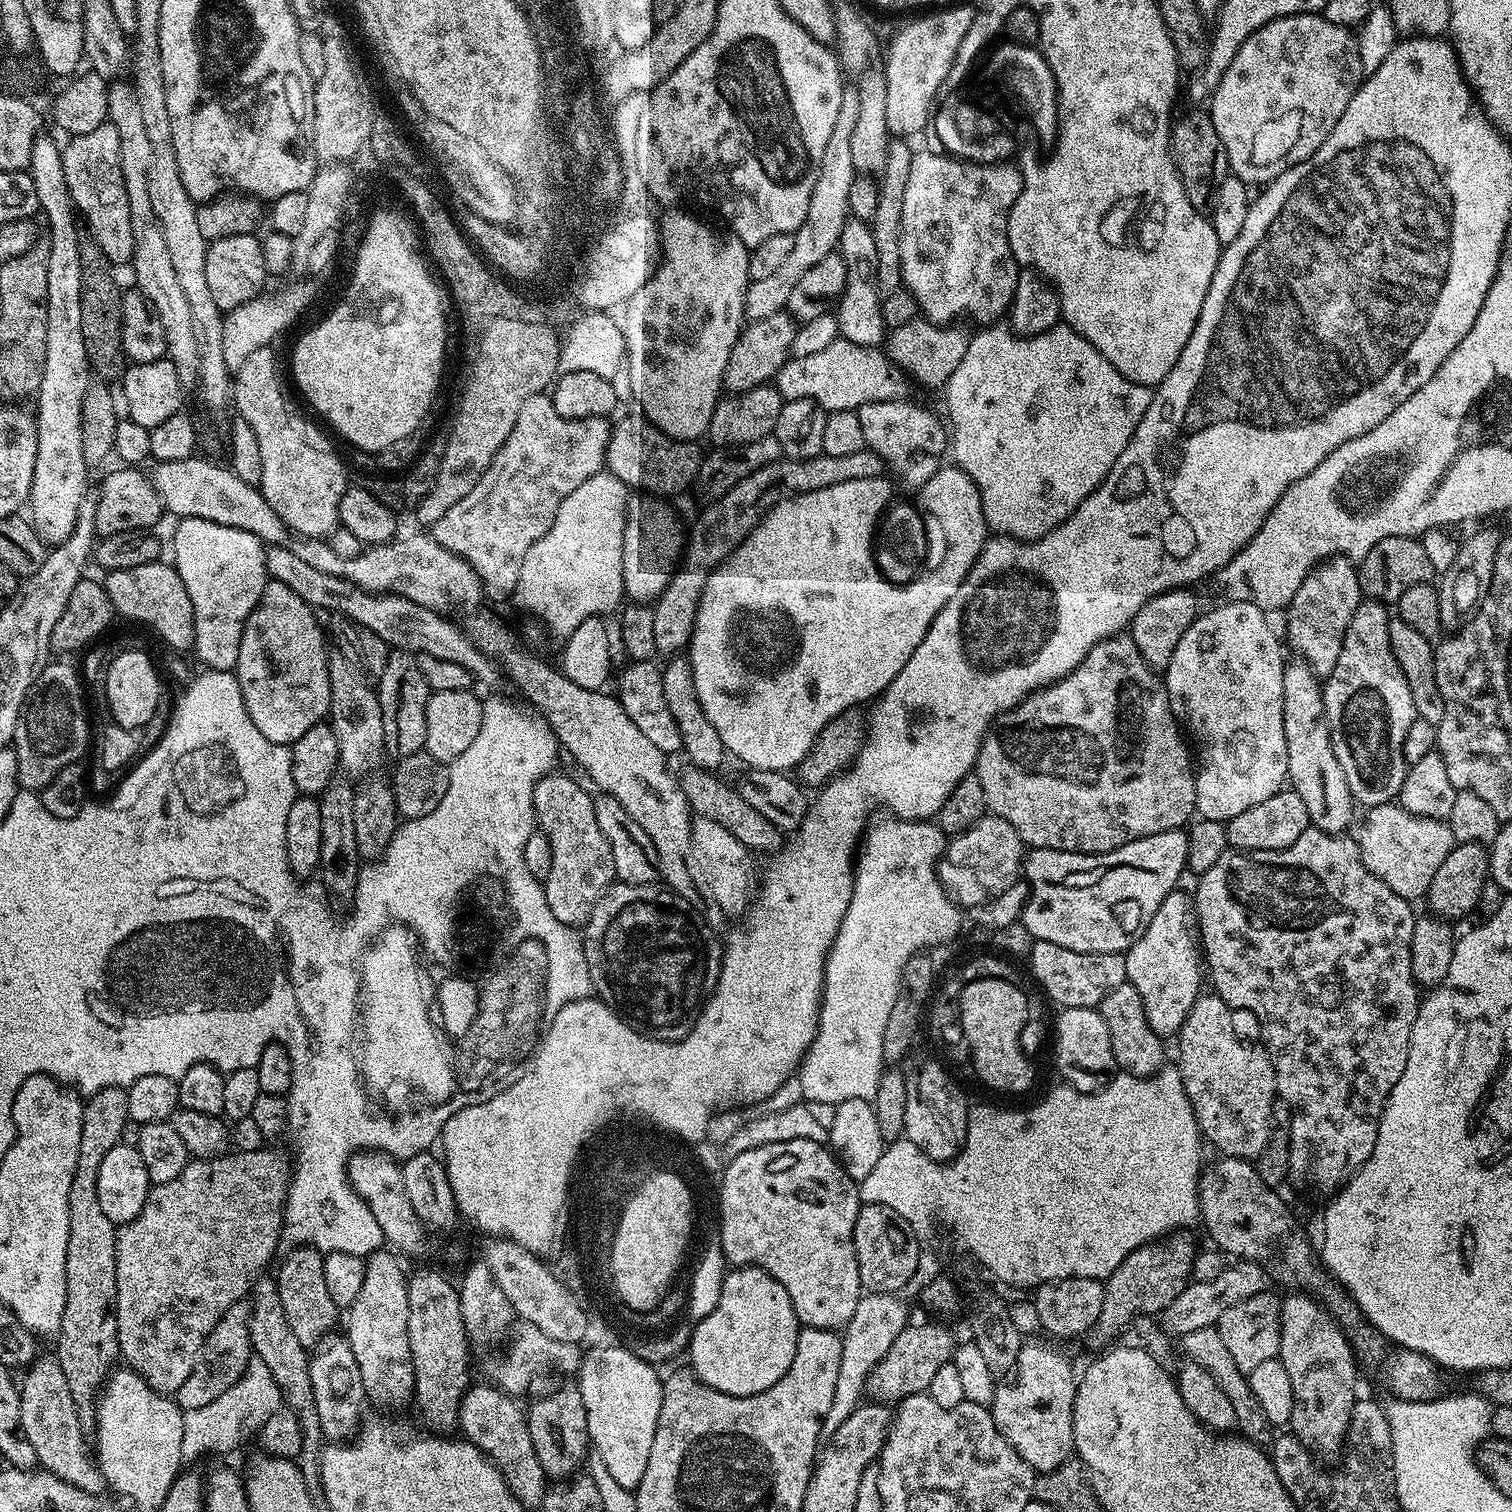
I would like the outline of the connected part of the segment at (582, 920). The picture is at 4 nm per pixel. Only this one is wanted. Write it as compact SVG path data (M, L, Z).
M549 774L534 786L532 795L532 810L535 823L539 831L550 842L550 874L542 881L546 902L554 914L563 924L569 926L583 926L588 923L588 916L592 907L605 890L611 888L616 880L614 870L614 854L610 854L610 842L606 834L602 834L602 826L598 826L598 818L594 818L594 796L588 793L576 780L568 776Z

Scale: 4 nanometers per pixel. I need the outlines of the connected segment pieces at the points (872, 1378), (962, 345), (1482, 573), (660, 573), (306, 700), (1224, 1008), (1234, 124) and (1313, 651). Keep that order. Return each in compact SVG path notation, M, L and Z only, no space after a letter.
M909 1323L902 1334L894 1338L894 1346L886 1350L886 1358L882 1358L868 1376L867 1395L876 1402L899 1402L919 1392L927 1393L935 1372L946 1366L953 1356L952 1336L942 1325Z
M923 318L906 322L906 326L898 326L887 333L888 357L915 383L917 380L924 388L943 389L948 383L950 374L958 370L958 362L962 362L962 354L966 354L966 346L970 339L969 333L966 334L956 327L960 326L932 324Z
M1480 528L1472 532L1460 544L1460 549L1452 556L1448 569L1438 576L1438 610L1442 614L1441 629L1445 633L1455 634L1476 614L1480 601L1490 590L1494 578L1494 562L1502 532L1496 528Z
M660 498L629 499L625 537L622 538L622 580L624 596L632 602L652 602L666 590L674 571L672 559L681 555L686 536L680 533L680 520Z
M269 579L262 590L262 598L258 606L250 614L244 627L242 642L238 646L238 662L234 675L242 690L242 698L246 702L246 710L250 714L250 722L258 726L259 732L270 742L292 745L302 738L310 726L321 723L328 715L330 706L330 678L328 677L328 657L330 648L324 645L326 632L320 629L316 621L317 613L290 586Z
M1202 994L1199 996L1194 1002L1194 1006L1186 1018L1186 1022L1180 1027L1178 1033L1178 1041L1180 1040L1180 1061L1178 1061L1178 1067L1180 1070L1180 1077L1184 1083L1184 1089L1188 1095L1188 1101L1194 1110L1196 1125L1200 1127L1201 1137L1203 1137L1207 1143L1209 1140L1209 1142L1217 1148L1217 1153L1225 1156L1237 1156L1243 1160L1252 1160L1262 1154L1262 1150L1270 1138L1270 1130L1272 1129L1272 1106L1277 1103L1278 1100L1276 1095L1276 1075L1274 1074L1274 1066L1270 1062L1267 1052L1264 1051L1259 1043L1243 1044L1243 1042L1240 1041L1240 1036L1236 1033L1236 1024L1232 1021L1232 1016L1234 1016L1233 1009L1229 1008L1227 1002L1225 1002L1221 996L1215 994L1209 994L1209 996L1208 994Z
M1301 12L1298 16L1283 16L1250 34L1210 97L1214 130L1218 130L1218 138L1226 146L1231 175L1249 186L1266 186L1287 168L1309 160L1318 146L1326 142L1338 118L1346 114L1346 106L1350 106L1350 98L1354 98L1365 75L1355 35L1342 26L1334 26L1322 14Z
M1329 556L1319 567L1308 573L1287 609L1287 647L1292 647L1300 655L1297 657L1318 677L1327 678L1338 662L1338 650L1342 650L1350 618L1354 618L1354 610L1358 610L1360 603L1362 593L1357 565L1347 556Z

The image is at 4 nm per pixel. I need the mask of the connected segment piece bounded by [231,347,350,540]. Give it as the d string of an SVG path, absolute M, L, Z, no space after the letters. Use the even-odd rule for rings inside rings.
M271 347L259 348L254 350L254 354L250 354L250 358L246 358L246 362L242 362L242 366L235 369L234 372L234 383L232 385L232 395L231 399L234 401L234 408L238 411L239 419L250 422L250 426L254 429L254 434L258 438L258 447L262 453L262 478L258 485L260 493L266 498L266 502L270 502L270 506L274 510L274 514L278 514L278 518L282 518L282 522L290 529L295 535L298 536L309 536L315 540L321 538L327 538L331 536L332 531L337 528L340 523L340 515L338 514L338 502L342 502L342 494L350 486L350 480L348 480L348 472L344 469L344 464L336 456L331 456L324 448L315 448L310 441L304 437L304 420L300 417L300 412L298 409L292 405L292 400L290 397L284 393L284 380L280 377L280 364L276 361L276 356L272 353L273 349Z

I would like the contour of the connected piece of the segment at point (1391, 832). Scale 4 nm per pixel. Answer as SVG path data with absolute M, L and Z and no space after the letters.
M1396 802L1379 804L1368 808L1365 813L1358 831L1358 843L1366 870L1386 882L1394 894L1406 901L1416 902L1419 896L1420 899L1427 897L1438 866L1446 862L1446 854L1450 854L1450 850L1457 845L1447 823L1410 814Z

